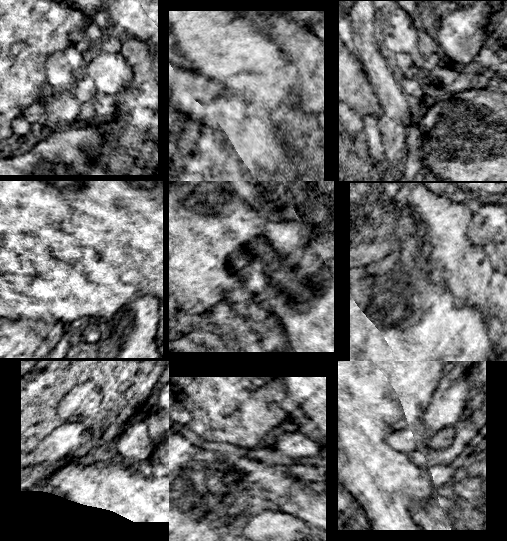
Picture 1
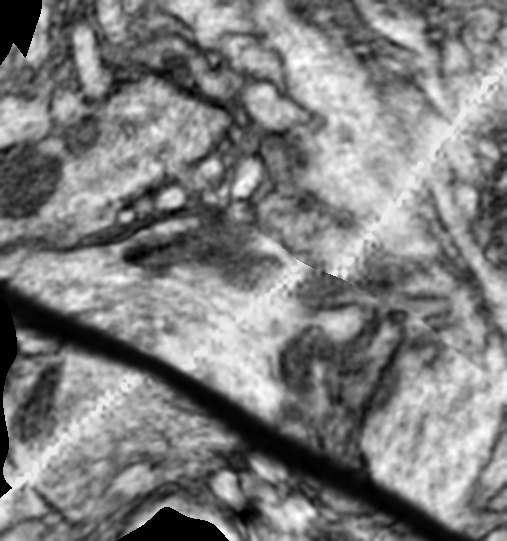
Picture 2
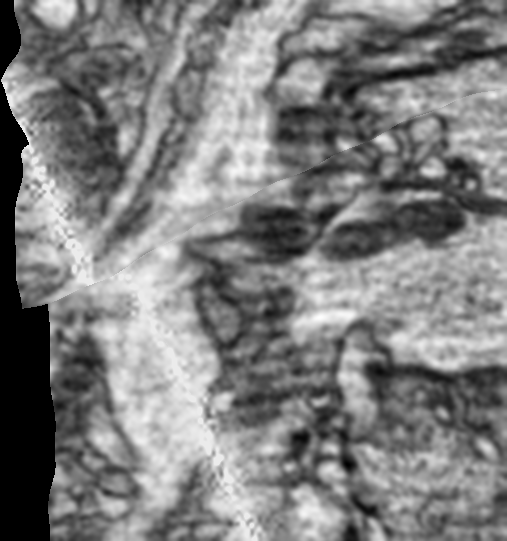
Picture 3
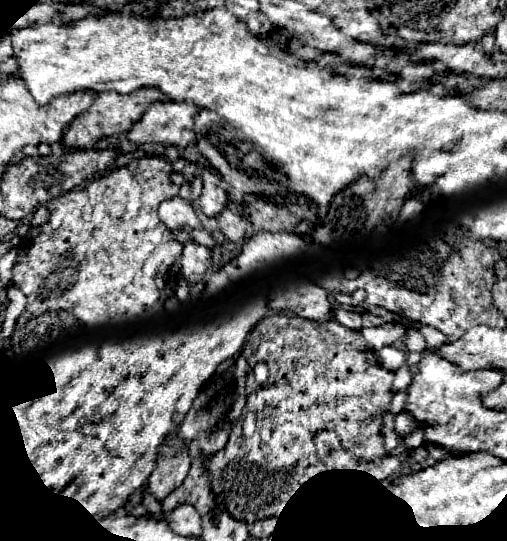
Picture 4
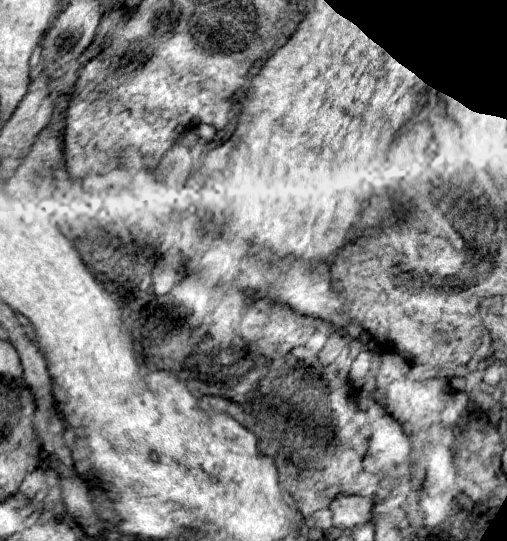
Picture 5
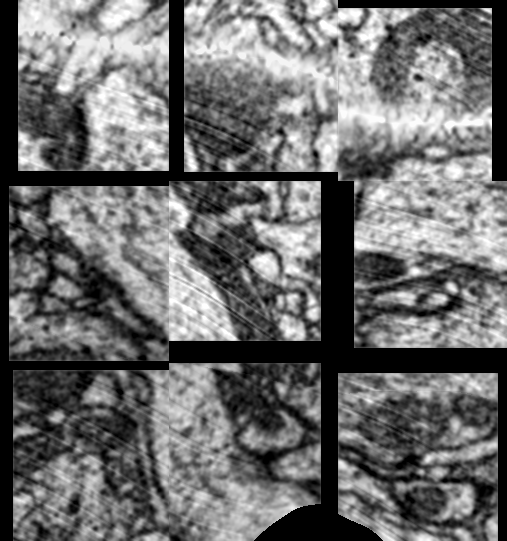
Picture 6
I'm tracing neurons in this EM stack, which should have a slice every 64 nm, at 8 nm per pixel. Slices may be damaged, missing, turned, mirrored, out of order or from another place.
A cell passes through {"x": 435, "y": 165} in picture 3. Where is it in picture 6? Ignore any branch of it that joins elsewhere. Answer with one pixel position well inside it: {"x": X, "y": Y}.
{"x": 395, "y": 299}

